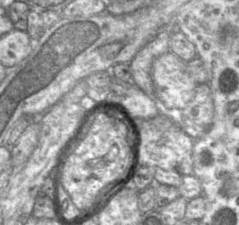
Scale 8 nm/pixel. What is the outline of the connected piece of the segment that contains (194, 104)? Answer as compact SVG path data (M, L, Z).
M198 84L189 105L180 112L169 112L192 139L202 138L211 128L215 117L213 94L209 84Z

